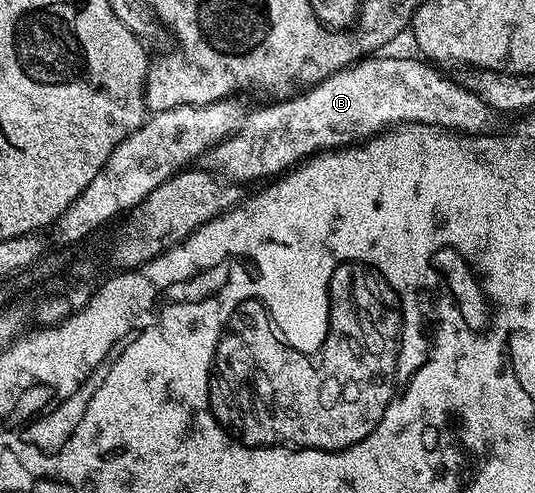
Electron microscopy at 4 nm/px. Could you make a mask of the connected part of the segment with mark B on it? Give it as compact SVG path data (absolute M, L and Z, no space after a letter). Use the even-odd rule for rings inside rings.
M368 55L346 69L329 75L325 80L318 81L316 85L299 91L303 93L296 92L286 99L272 100L275 101L272 105L263 105L253 113L248 112L244 116L243 126L237 132L207 150L206 168L231 183L255 181L261 177L274 179L317 153L358 145L367 138L374 137L376 133L382 133L384 129L396 125L439 125L442 129L453 129L461 133L481 133L488 128L487 120L493 116L493 110L468 89L466 84L459 82L458 85L457 82L442 77L435 70L438 68L434 64L418 56L383 56L387 55Z

